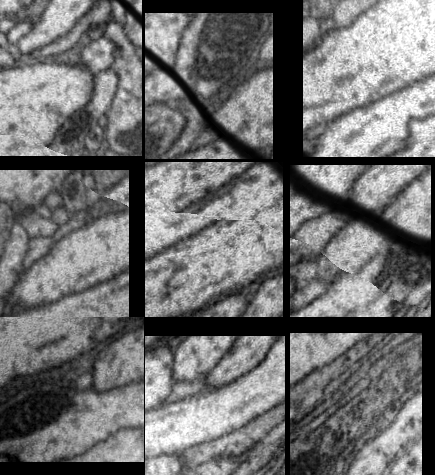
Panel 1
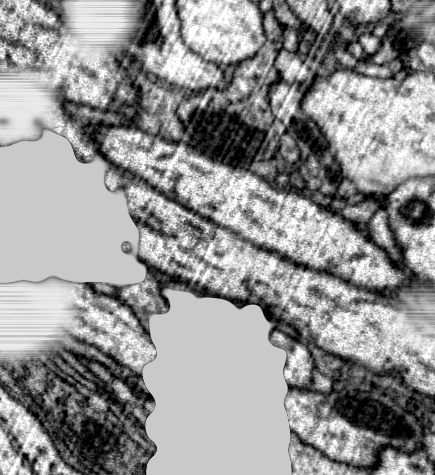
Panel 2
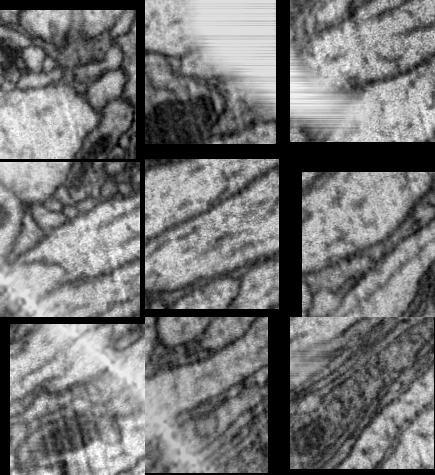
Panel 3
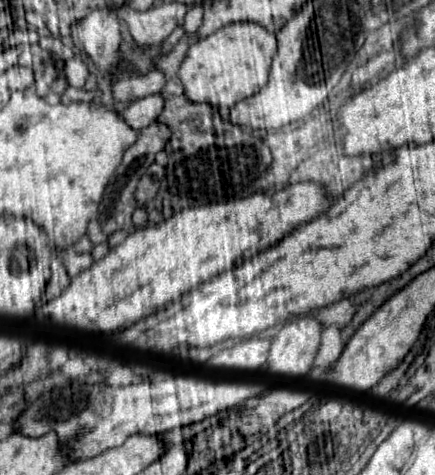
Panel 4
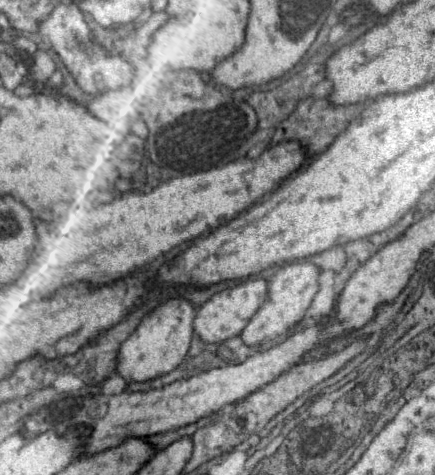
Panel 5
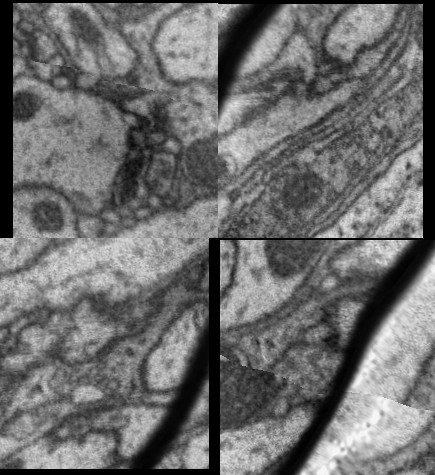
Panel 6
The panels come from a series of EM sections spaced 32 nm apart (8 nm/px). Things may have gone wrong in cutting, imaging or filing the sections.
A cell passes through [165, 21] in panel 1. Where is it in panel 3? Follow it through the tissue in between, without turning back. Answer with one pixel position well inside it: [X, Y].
[177, 17]

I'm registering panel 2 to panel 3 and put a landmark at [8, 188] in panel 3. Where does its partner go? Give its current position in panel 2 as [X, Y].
[399, 183]

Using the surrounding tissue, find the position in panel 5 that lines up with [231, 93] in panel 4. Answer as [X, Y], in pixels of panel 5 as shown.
[209, 55]

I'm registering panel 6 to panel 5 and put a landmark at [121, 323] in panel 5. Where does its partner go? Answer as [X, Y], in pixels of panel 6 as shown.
[147, 336]

